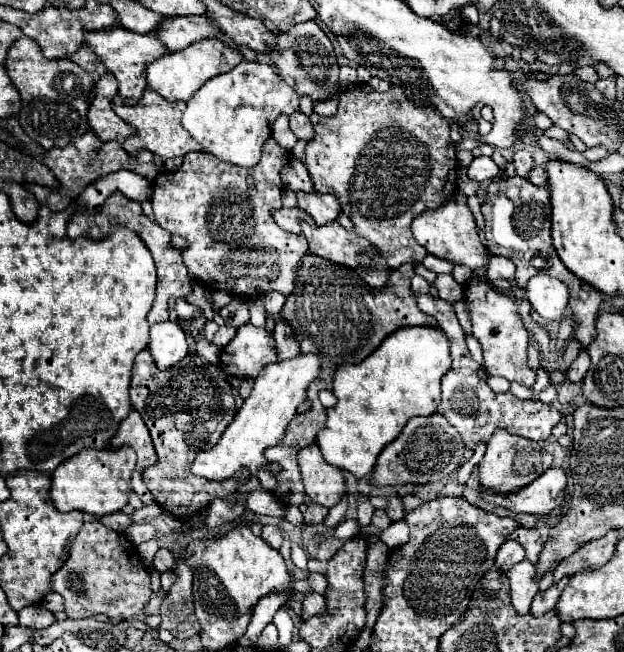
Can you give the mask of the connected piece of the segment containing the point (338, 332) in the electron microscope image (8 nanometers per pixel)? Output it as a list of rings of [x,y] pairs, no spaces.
[[[308,253],[302,259],[302,267],[298,269],[296,277],[296,291],[286,297],[286,305],[282,309],[282,317],[294,327],[294,333],[298,337],[300,349],[304,353],[314,353],[322,361],[322,373],[318,379],[314,379],[308,387],[308,401],[312,407],[296,415],[288,429],[286,435],[282,437],[282,445],[278,447],[268,447],[264,455],[270,462],[280,463],[282,471],[278,473],[278,487],[276,487],[276,499],[282,501],[284,505],[302,505],[302,477],[300,477],[300,467],[298,467],[298,451],[302,447],[308,447],[316,443],[318,431],[324,427],[326,421],[326,409],[318,401],[318,391],[328,389],[332,391],[332,379],[336,373],[336,367],[344,365],[346,361],[360,363],[368,355],[374,353],[374,349],[394,331],[402,327],[428,327],[428,325],[438,325],[434,323],[434,317],[418,311],[414,293],[410,291],[410,279],[414,275],[414,265],[406,263],[400,269],[390,273],[388,287],[386,291],[370,291],[370,287],[360,279],[360,275],[352,269],[346,269],[342,265],[330,263],[322,257],[316,257]]]

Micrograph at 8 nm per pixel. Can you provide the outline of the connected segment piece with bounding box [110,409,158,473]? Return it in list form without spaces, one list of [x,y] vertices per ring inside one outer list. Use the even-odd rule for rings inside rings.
[[[130,411],[130,415],[120,423],[116,435],[110,441],[110,449],[122,449],[122,447],[132,447],[138,455],[136,469],[142,473],[146,467],[152,467],[156,459],[156,451],[152,447],[152,439],[148,433],[148,427],[144,425],[142,417],[138,411]]]

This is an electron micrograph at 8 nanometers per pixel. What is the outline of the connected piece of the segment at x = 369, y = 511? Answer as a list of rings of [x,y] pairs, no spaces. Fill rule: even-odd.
[[[362,495],[362,497],[360,497],[360,501],[358,501],[358,523],[360,523],[362,527],[370,525],[372,515],[374,515],[374,507],[370,505],[368,497],[364,497],[364,495]]]

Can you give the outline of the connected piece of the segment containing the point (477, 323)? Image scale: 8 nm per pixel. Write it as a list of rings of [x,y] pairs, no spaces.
[[[470,281],[466,285],[466,303],[468,303],[472,325],[474,325],[472,335],[482,345],[484,369],[488,371],[488,375],[498,375],[508,381],[516,381],[526,387],[532,387],[536,373],[528,367],[528,355],[526,355],[530,333],[526,331],[518,315],[516,299],[498,293],[486,281]]]

